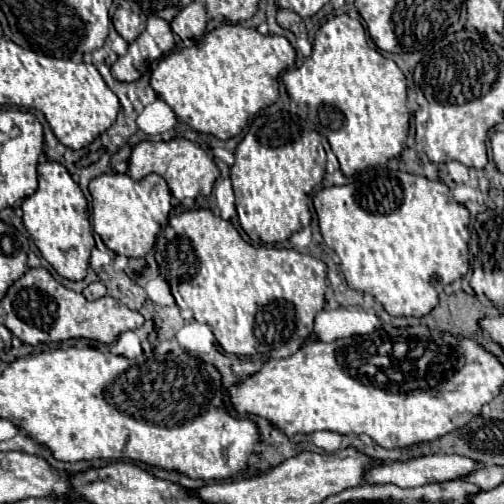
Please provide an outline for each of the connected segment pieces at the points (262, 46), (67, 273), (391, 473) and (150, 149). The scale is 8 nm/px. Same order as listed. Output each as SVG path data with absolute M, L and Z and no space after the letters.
M221 25L219 29L203 35L203 39L181 51L169 53L159 59L153 75L151 87L161 99L175 111L175 115L199 133L209 133L219 139L229 139L239 135L249 123L249 119L277 101L279 97L279 73L295 65L295 49L283 35L261 35L257 29L243 25Z
M45 161L39 165L39 187L29 195L23 209L23 225L31 233L41 255L53 265L53 269L71 281L81 281L89 267L89 253L95 247L93 229L89 223L87 201L79 185L59 163Z
M423 455L407 461L387 461L385 467L369 471L369 485L393 483L397 487L419 487L425 483L441 483L459 479L475 469L475 461L459 455Z
M175 137L171 141L157 141L157 143L141 141L139 145L133 147L133 153L129 157L129 175L135 181L139 181L149 173L161 175L167 181L173 197L179 201L183 201L185 197L195 199L197 195L209 195L215 179L219 177L219 169L213 163L213 159L199 145L183 137Z

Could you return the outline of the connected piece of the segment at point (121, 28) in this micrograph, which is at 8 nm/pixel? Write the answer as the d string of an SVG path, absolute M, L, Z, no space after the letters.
M117 7L115 15L113 15L113 25L117 29L117 33L127 41L131 43L141 31L143 31L143 23L139 19L139 15L135 15L133 11L127 11L123 7Z

